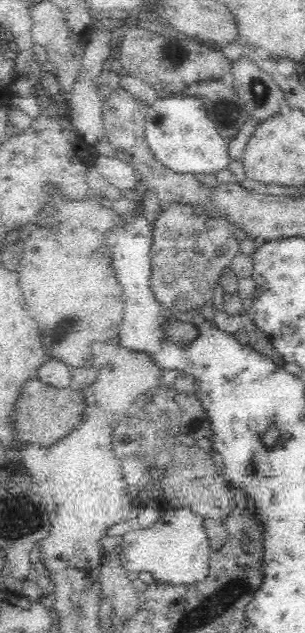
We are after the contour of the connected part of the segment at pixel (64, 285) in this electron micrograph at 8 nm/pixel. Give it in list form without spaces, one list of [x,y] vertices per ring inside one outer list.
[[[50,183],[48,186],[48,204],[39,210],[36,228],[31,230],[30,235],[24,240],[24,256],[17,268],[19,284],[22,294],[26,298],[26,306],[30,310],[30,316],[38,322],[42,332],[42,342],[48,350],[50,359],[60,359],[72,368],[93,367],[94,357],[91,345],[94,343],[111,342],[117,340],[122,324],[122,285],[116,280],[116,272],[112,268],[112,254],[98,252],[108,246],[108,236],[116,228],[122,228],[126,224],[123,214],[119,214],[109,205],[101,204],[92,198],[74,200],[68,197]]]

